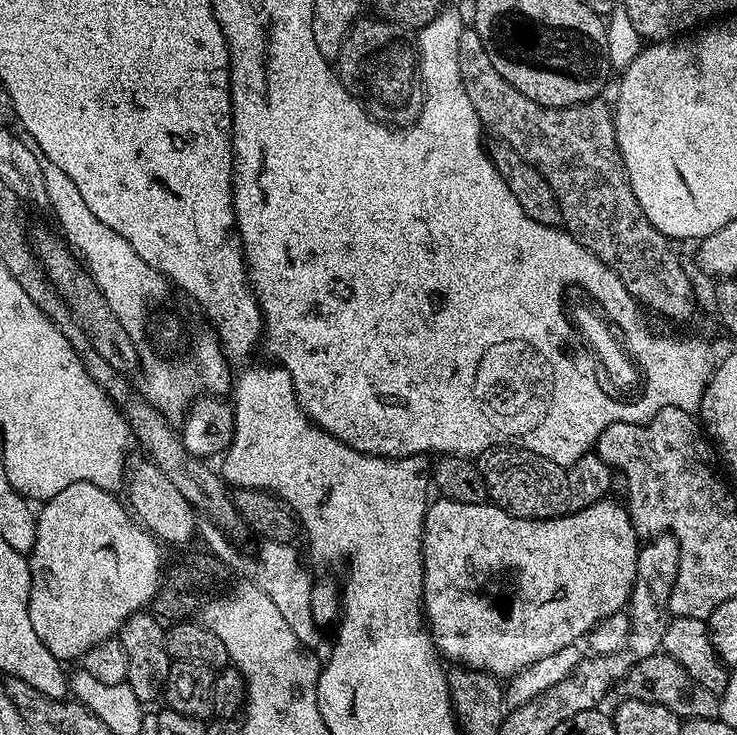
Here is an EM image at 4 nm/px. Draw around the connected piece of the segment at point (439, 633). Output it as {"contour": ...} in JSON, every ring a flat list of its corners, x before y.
{"contour":[[436,498,428,505,428,512,424,515,424,619,432,641,443,659,455,662,457,665,474,670,489,672,497,678,511,678,549,654,562,650,562,646,570,646,583,641,588,631,602,618,621,611,628,603,628,595,632,593,632,583,636,573,636,563,640,553,640,544,632,517,623,503,612,498,605,498,594,502,585,508,569,510,562,516,555,516,549,520,527,520,511,516,506,510,497,508,491,502,482,504,467,504,457,500]]}

